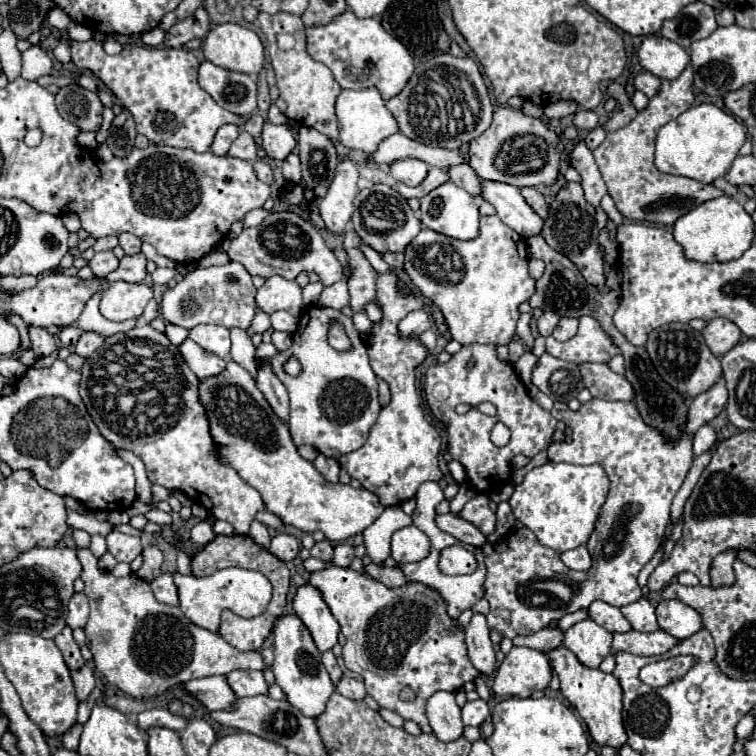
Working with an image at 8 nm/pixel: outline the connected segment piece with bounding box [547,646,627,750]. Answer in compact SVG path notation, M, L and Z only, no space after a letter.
M563 646L551 650L547 656L553 662L553 668L557 670L561 678L561 694L569 700L569 704L583 718L583 722L589 728L591 738L599 746L613 746L615 750L619 750L627 742L627 734L625 734L623 718L621 718L623 706L621 706L621 686L617 684L617 678L613 674L605 674L601 670L591 670L583 666L575 658L575 654Z

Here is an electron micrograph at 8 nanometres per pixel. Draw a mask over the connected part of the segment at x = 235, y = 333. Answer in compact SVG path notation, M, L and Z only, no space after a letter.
M231 328L231 358L237 360L237 364L241 364L245 370L249 370L253 376L257 372L257 364L255 364L255 346L249 338L249 334L241 328Z

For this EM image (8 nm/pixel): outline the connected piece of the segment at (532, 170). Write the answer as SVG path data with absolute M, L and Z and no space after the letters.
M499 106L493 114L491 126L469 142L469 166L485 180L501 180L513 186L553 184L559 174L563 144L559 136L541 120L523 114L521 110Z

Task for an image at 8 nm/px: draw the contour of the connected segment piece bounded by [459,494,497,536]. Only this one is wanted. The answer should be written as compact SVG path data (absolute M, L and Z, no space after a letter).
M477 494L475 498L471 498L465 504L465 508L463 508L463 512L459 516L465 516L465 520L475 524L485 536L495 532L497 520L495 520L495 514L489 508L489 496L487 494Z

